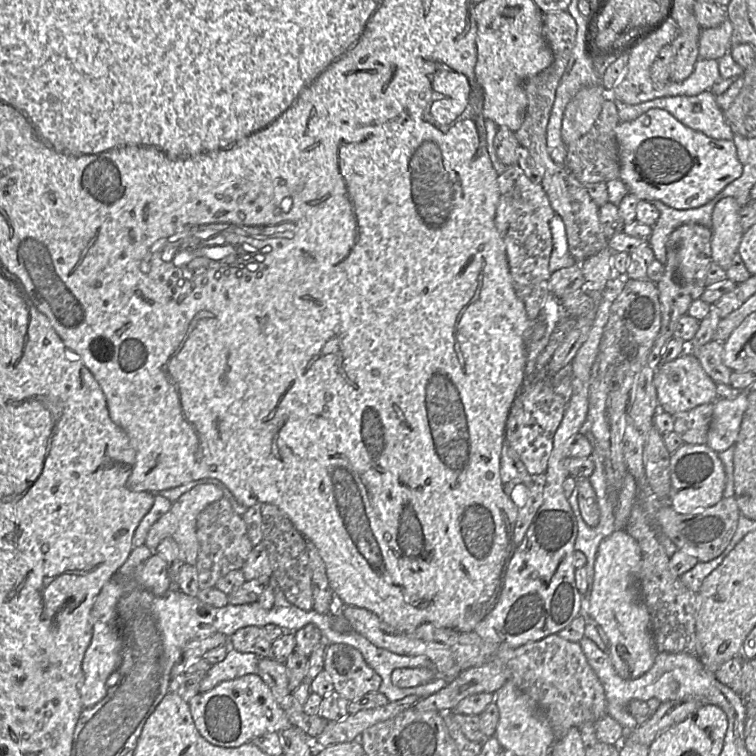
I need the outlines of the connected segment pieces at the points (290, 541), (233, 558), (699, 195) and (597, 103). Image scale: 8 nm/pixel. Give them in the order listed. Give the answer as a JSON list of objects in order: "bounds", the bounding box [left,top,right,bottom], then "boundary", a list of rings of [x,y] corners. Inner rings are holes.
[{"bounds":[261,503,312,610],"boundary":[[[263,503],[261,505],[261,517],[261,544],[266,549],[272,568],[272,576],[275,577],[280,589],[291,604],[304,610],[312,610],[312,571],[307,552],[307,541],[277,506]]]},{"bounds":[195,496,253,590],"boundary":[[[224,496],[200,512],[196,521],[196,535],[199,551],[195,567],[200,590],[214,587],[220,578],[233,570],[241,569],[253,547],[243,518],[233,511],[229,500]]]},{"bounds":[615,109,743,210],"boundary":[[[651,109],[633,121],[619,123],[615,133],[620,162],[619,179],[629,193],[640,200],[661,201],[678,210],[698,208],[713,200],[728,184],[739,178],[743,171],[733,140],[710,138],[685,126],[662,109]]]},{"bounds":[561,84,608,146],"boundary":[[[601,84],[585,86],[577,92],[568,103],[562,120],[561,137],[566,146],[590,131],[608,95]]]}]

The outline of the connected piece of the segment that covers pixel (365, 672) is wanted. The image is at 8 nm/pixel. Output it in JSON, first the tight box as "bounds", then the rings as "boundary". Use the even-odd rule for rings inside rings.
{"bounds":[324,643,382,701],"boundary":[[[342,643],[327,646],[324,670],[331,678],[334,691],[348,701],[378,691],[382,681],[358,649]]]}

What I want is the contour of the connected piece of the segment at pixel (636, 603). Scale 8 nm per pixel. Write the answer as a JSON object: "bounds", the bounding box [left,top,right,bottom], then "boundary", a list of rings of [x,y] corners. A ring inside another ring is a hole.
{"bounds":[588,530,657,680],"boundary":[[[624,530],[615,531],[598,548],[592,586],[589,591],[588,616],[608,637],[609,655],[616,673],[624,680],[634,680],[653,665],[657,651],[651,633],[651,616],[633,587],[641,563],[637,541]]]}

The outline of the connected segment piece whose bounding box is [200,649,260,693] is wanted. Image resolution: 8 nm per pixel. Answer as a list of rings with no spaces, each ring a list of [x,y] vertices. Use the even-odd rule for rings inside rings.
[[[230,649],[225,659],[210,667],[200,683],[200,692],[207,692],[219,683],[247,674],[257,674],[259,657]]]

